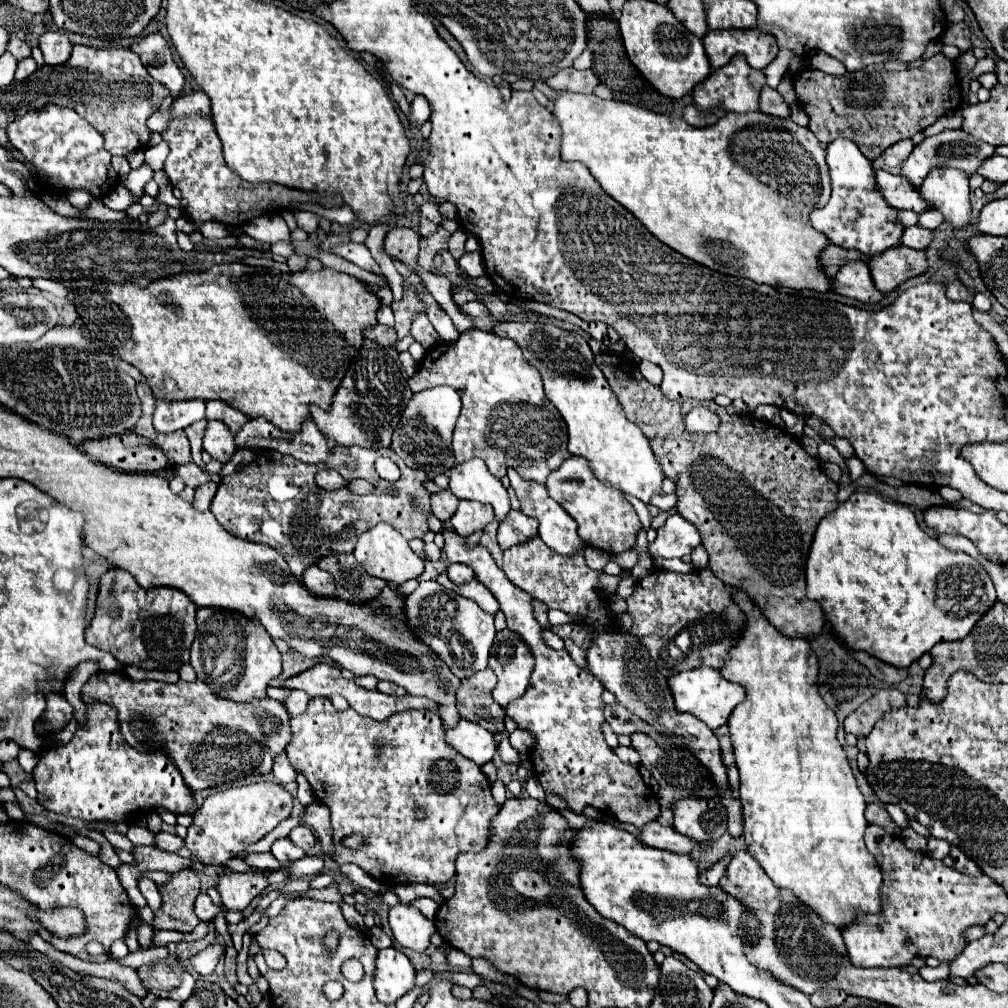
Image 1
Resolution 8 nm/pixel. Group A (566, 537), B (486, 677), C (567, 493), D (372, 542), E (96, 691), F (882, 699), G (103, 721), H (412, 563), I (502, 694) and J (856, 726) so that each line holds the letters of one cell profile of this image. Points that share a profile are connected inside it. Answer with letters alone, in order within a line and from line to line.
A
B
C
D H
E
F J
G
I

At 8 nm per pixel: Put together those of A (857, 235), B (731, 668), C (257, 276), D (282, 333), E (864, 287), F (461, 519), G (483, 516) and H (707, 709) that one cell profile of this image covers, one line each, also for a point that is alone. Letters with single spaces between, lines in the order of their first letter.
A
B
C D
E
F G
H

